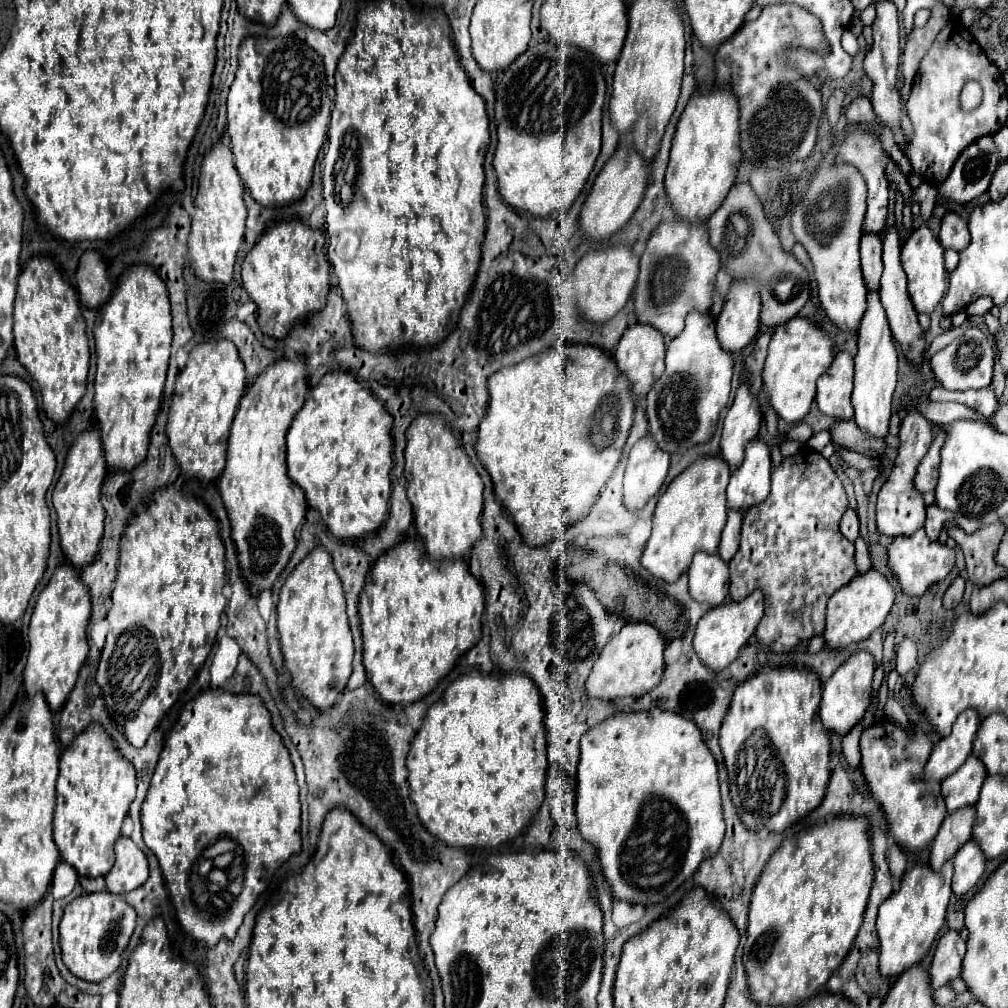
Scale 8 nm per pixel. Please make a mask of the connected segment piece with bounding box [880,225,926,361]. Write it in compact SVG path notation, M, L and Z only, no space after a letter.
M890 225L886 227L884 235L882 235L882 263L884 263L884 271L882 271L882 285L880 285L880 299L882 299L882 305L886 309L886 317L888 317L888 323L890 323L890 329L892 329L892 335L894 339L900 343L900 347L904 349L906 357L910 361L920 361L922 359L922 353L924 353L924 333L918 325L918 313L914 311L914 305L910 301L910 295L908 295L908 289L906 289L906 273L902 269L902 263L900 263L900 235L898 235L898 229L896 225Z

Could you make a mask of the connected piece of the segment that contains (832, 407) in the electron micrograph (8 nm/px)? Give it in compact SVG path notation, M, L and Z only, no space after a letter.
M836 353L830 369L816 383L816 403L818 409L834 419L848 421L854 417L850 403L854 377L854 359L848 353Z

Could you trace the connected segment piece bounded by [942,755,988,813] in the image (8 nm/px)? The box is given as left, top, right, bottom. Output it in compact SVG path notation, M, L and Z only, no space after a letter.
M970 755L956 773L952 773L950 777L944 779L942 797L946 801L948 813L954 813L956 809L960 809L964 805L976 805L980 787L984 783L986 775L988 773L986 773L982 761L978 761L978 757L974 757L974 755Z

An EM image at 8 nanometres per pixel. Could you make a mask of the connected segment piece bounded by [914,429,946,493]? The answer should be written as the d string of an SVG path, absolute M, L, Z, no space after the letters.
M940 429L936 433L928 453L924 455L924 459L918 465L918 471L916 471L916 477L914 477L914 487L922 493L936 487L936 481L938 481L938 453L940 453L944 441L946 441L946 433L944 433L944 429Z

